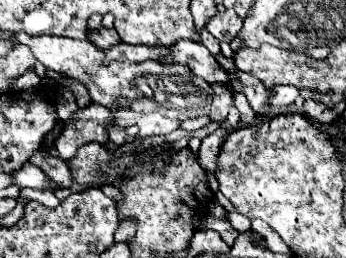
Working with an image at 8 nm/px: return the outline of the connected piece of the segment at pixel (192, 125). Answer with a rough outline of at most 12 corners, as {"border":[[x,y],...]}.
{"border":[[210,117],[190,119],[181,123],[187,131],[201,129],[211,123]]}

